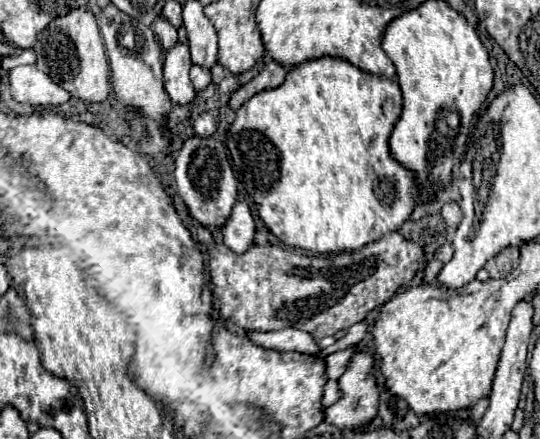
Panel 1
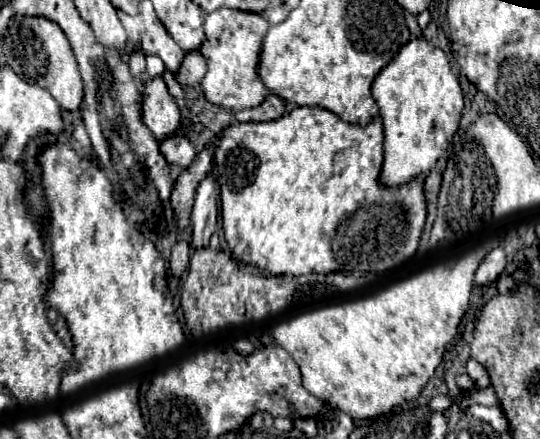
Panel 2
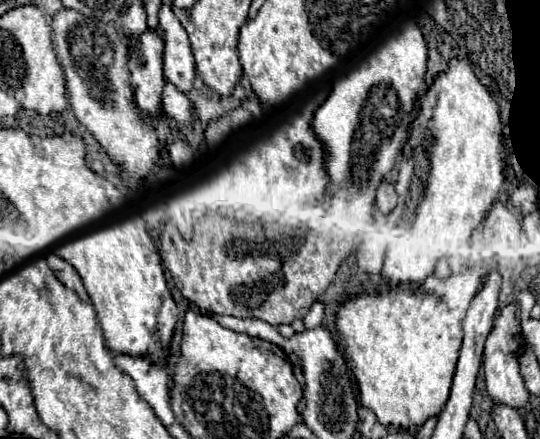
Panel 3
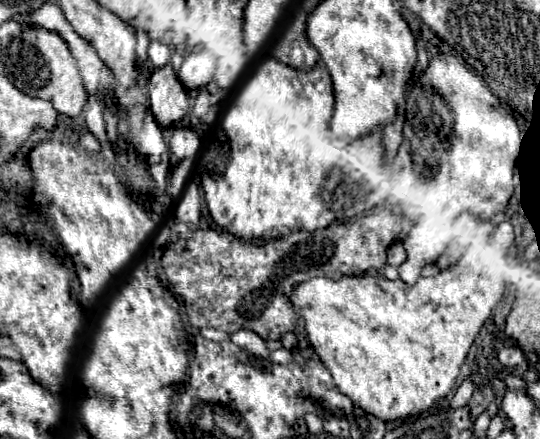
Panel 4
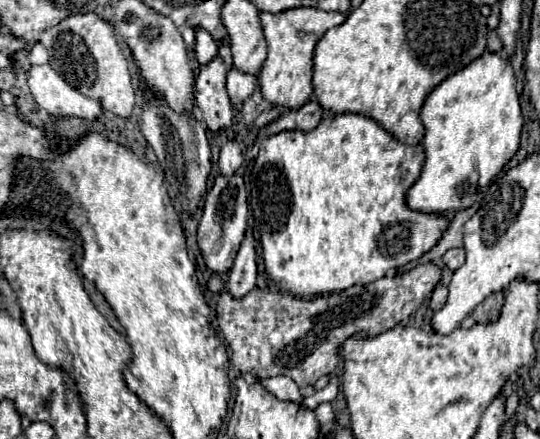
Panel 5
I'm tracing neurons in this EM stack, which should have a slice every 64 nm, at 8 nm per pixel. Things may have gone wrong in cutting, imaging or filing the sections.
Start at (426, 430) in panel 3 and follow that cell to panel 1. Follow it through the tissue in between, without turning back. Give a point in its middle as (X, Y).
(477, 413)

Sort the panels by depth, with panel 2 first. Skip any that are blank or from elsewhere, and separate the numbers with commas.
2, 4, 5, 1, 3

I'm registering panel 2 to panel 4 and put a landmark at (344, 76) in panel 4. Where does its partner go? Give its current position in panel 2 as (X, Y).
(398, 136)

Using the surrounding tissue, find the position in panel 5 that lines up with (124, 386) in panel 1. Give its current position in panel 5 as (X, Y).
(130, 393)

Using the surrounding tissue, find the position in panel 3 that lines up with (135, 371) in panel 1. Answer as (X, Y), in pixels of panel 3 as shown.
(94, 337)

